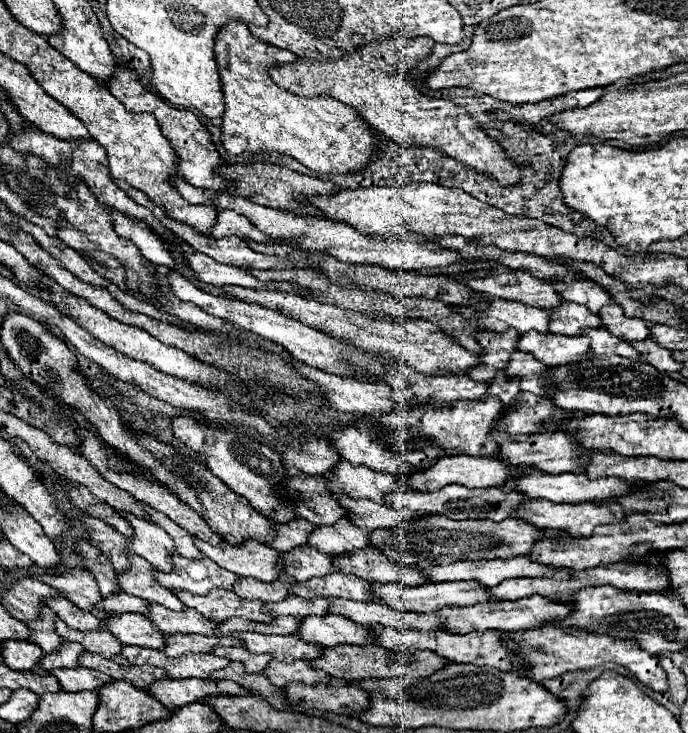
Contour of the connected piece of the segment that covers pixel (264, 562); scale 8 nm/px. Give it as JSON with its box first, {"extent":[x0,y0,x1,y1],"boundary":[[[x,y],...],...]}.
{"extent":[197,538,285,582],"boundary":[[[197,538],[197,546],[201,552],[217,562],[219,566],[235,572],[237,576],[257,578],[261,582],[275,582],[279,574],[285,572],[281,564],[281,552],[265,544],[241,544],[241,548],[233,546],[211,546]]]}

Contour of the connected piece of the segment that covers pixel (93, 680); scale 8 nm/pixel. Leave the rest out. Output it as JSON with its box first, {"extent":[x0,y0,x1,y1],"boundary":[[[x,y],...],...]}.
{"extent":[51,668,113,692],"boundary":[[[71,668],[71,670],[57,670],[51,672],[55,678],[59,678],[63,690],[67,692],[83,692],[83,690],[93,690],[97,692],[105,684],[113,682],[113,678],[105,676],[103,672],[91,670],[91,668]]]}

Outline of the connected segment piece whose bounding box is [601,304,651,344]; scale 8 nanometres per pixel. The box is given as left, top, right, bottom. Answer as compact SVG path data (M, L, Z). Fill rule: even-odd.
M611 304L609 308L601 308L601 318L605 320L605 328L613 336L617 336L629 344L651 338L649 322L645 322L643 318L627 318L619 304Z

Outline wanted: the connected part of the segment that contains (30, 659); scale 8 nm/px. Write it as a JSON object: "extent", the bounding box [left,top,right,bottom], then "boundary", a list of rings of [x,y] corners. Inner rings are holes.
{"extent":[1,640,45,672],"boundary":[[[13,640],[9,644],[1,644],[1,648],[3,648],[5,664],[19,672],[29,672],[45,656],[45,652],[33,642],[21,642],[21,640],[15,642]]]}

